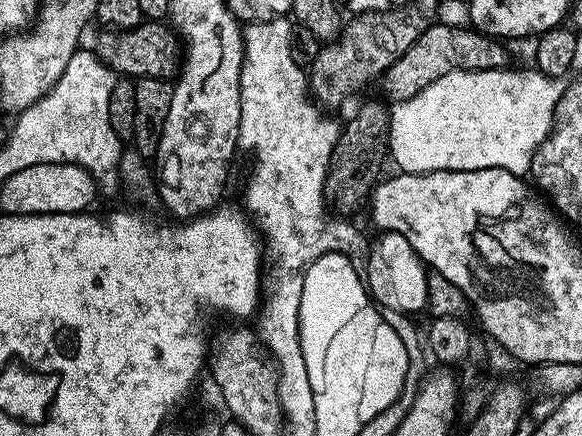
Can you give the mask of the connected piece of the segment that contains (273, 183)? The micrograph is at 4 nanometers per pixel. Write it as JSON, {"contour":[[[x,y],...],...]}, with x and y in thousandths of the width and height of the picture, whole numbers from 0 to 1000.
{"contour":[[[495,39],[430,50],[419,62],[421,135],[414,149],[414,282],[407,330],[416,346],[430,344],[435,351],[435,401],[421,427],[419,470],[452,539],[454,589],[455,583],[462,589],[462,631],[452,638],[445,773],[476,828],[476,851],[483,858],[483,922],[497,922],[497,931],[510,931],[510,922],[517,922],[517,940],[541,940],[534,883],[524,867],[524,839],[517,839],[517,803],[510,803],[510,683],[517,683],[517,610],[524,610],[538,583],[552,583],[552,573],[600,573],[600,583],[607,583],[607,601],[620,610],[620,564],[631,546],[610,521],[598,518],[593,511],[598,507],[562,489],[558,413],[567,392],[565,369],[572,342],[586,310],[588,282],[564,271],[558,264],[564,259],[534,239],[526,163],[507,147],[500,128],[503,64],[505,53]]]}

